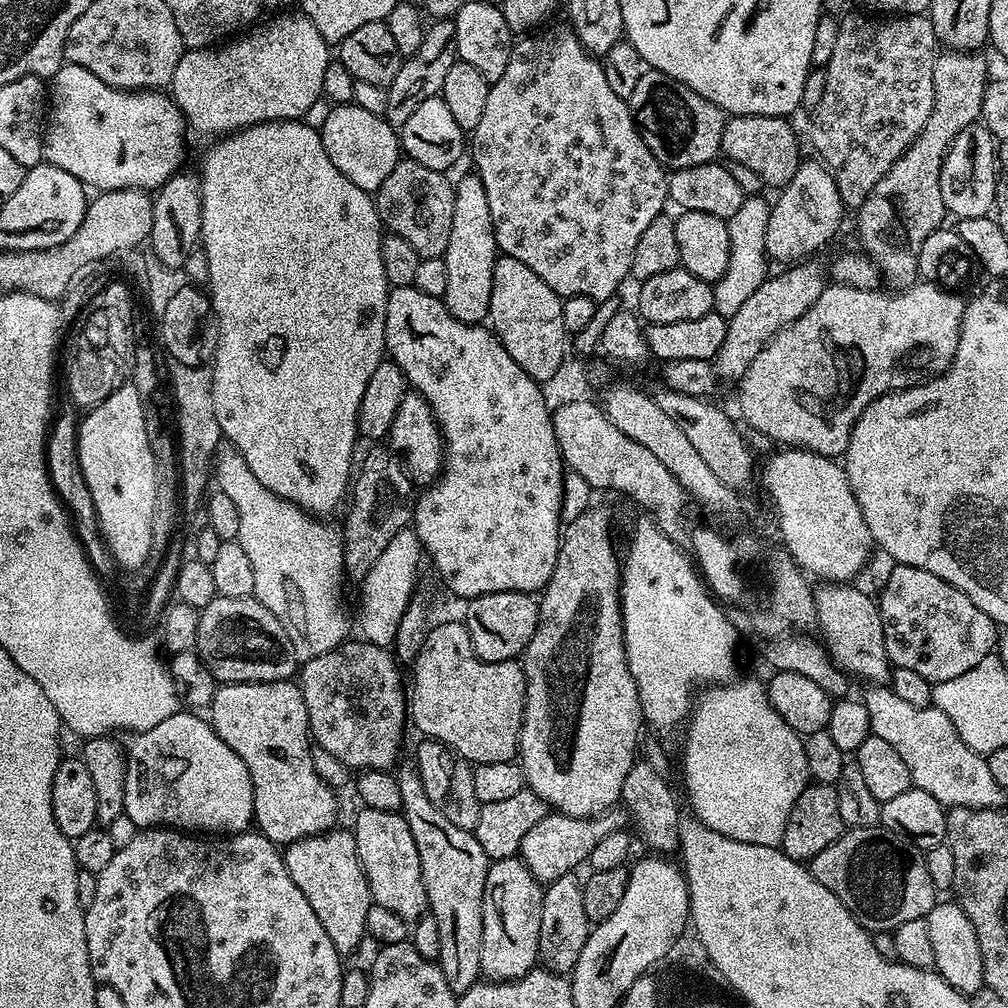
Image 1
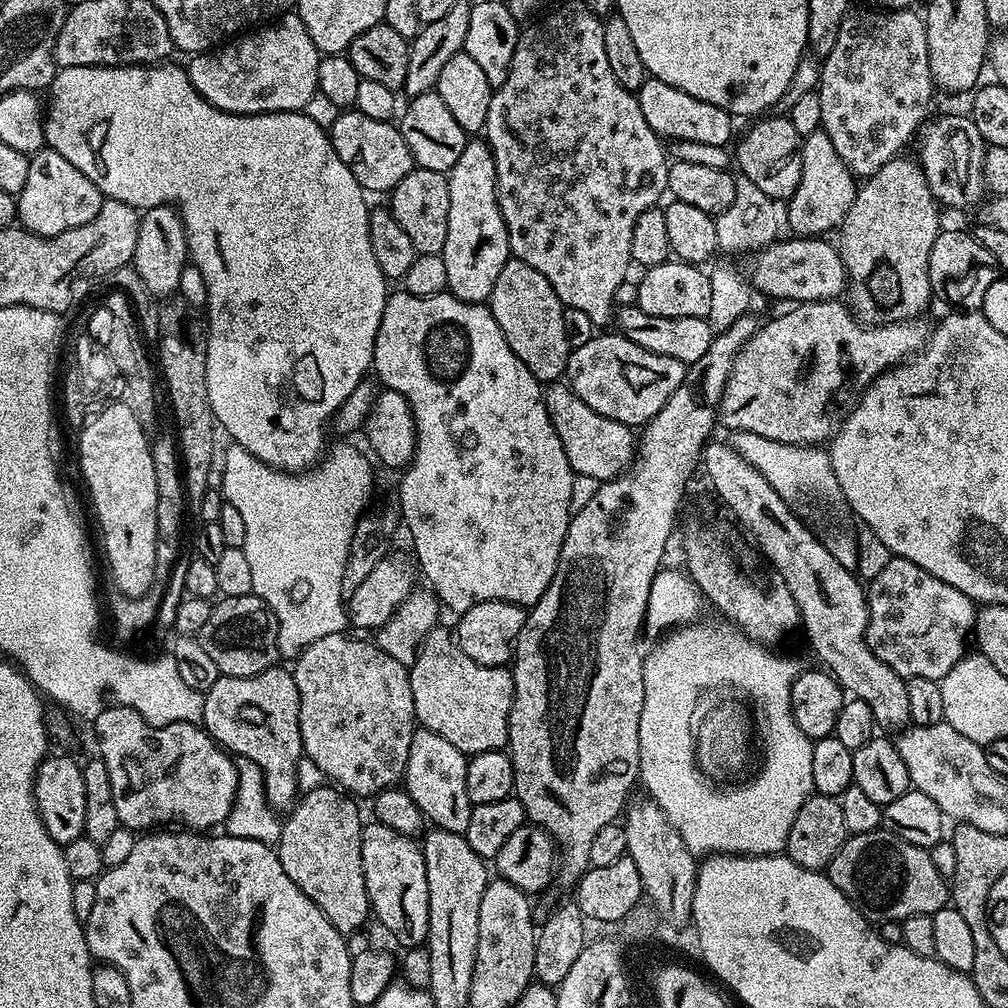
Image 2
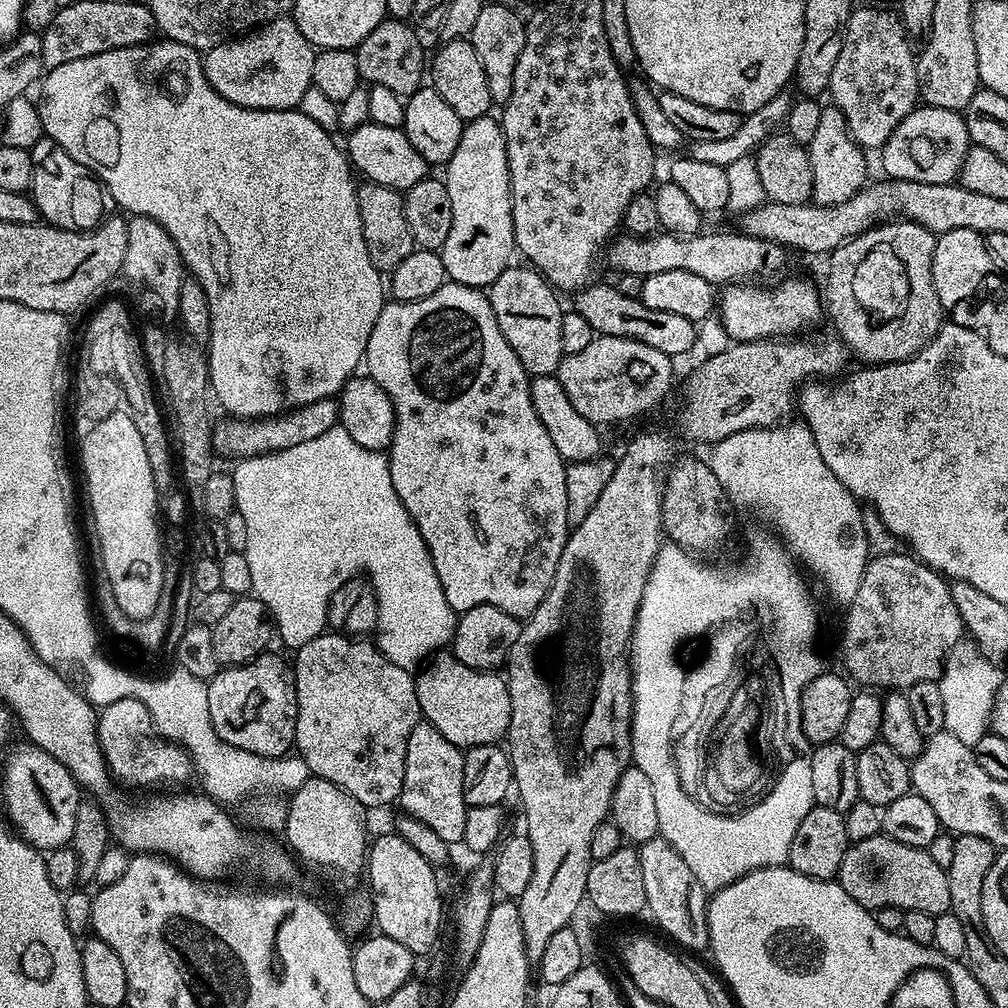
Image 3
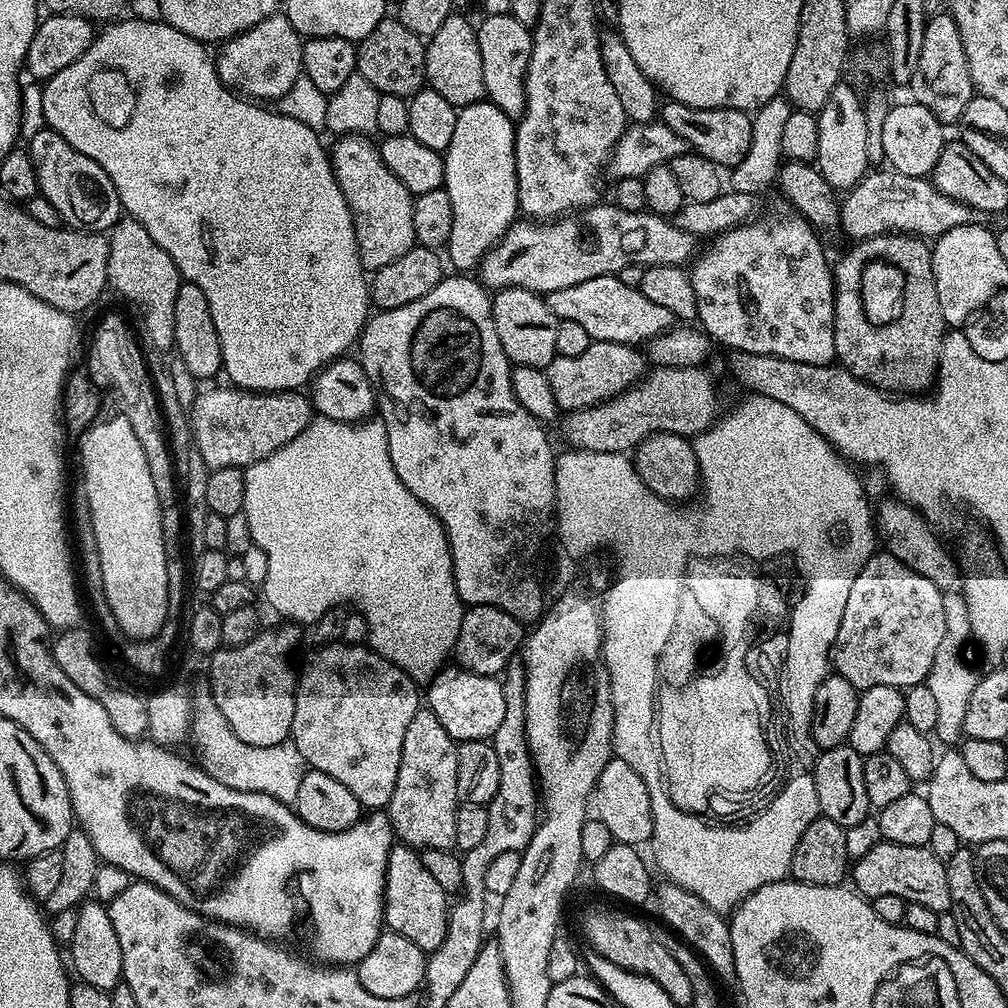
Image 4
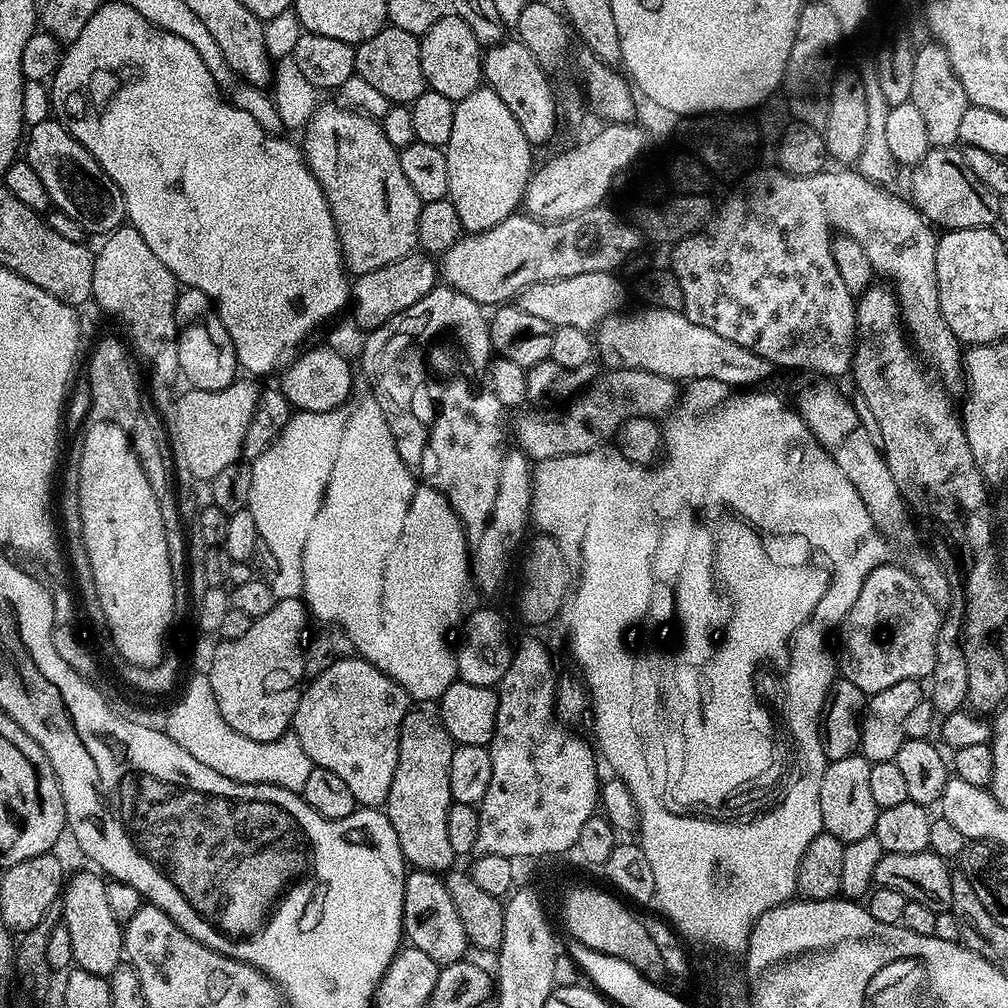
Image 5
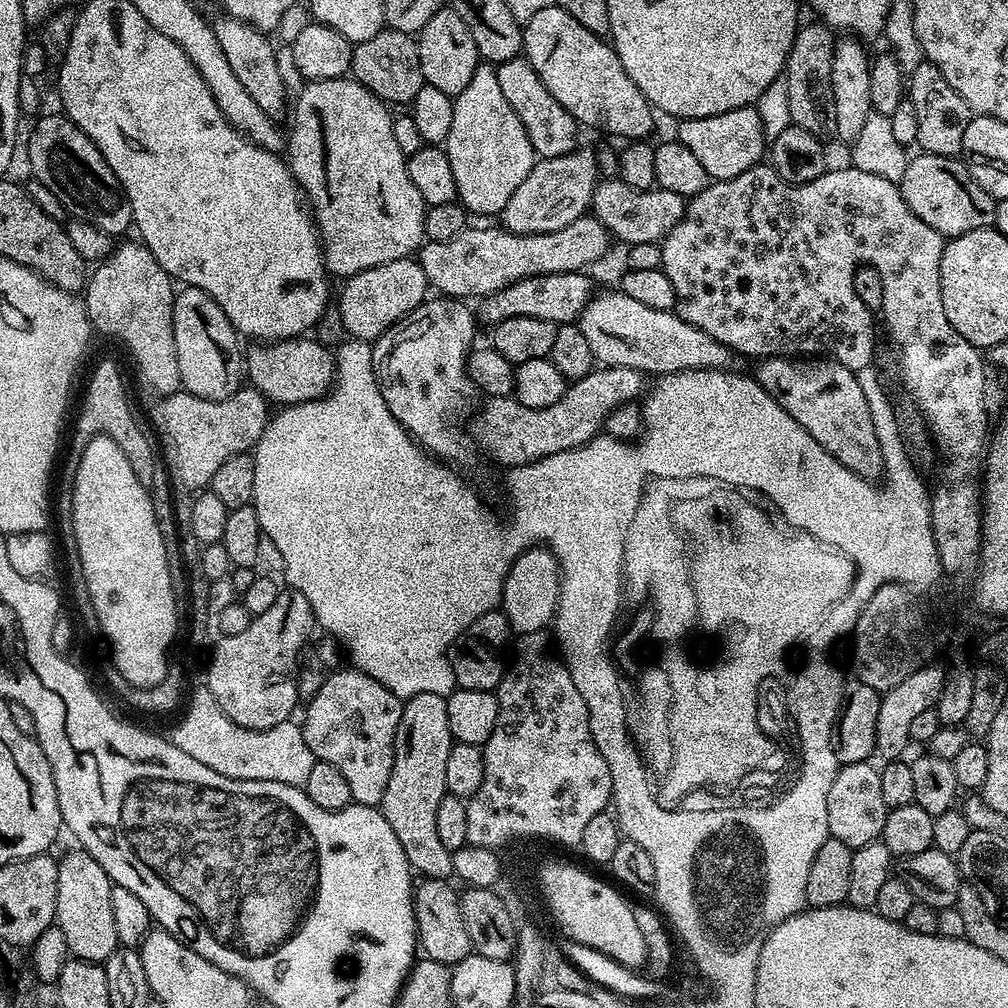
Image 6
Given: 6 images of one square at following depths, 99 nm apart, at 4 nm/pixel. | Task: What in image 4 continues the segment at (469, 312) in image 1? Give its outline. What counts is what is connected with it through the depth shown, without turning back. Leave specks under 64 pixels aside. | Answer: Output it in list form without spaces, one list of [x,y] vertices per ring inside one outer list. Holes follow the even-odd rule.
[[[481,102],[457,111],[454,138],[450,138],[450,146],[442,153],[443,187],[450,194],[450,207],[454,210],[454,223],[446,245],[446,260],[456,267],[453,269],[479,269],[489,250],[495,248],[508,229],[517,223],[520,203],[515,145],[516,124],[513,117],[502,114],[498,106]]]

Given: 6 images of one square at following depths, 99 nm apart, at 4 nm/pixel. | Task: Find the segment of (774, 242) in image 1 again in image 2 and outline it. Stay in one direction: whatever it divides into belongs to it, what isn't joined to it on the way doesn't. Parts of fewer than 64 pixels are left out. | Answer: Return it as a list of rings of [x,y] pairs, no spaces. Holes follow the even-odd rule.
[[[818,131],[803,137],[802,146],[802,178],[800,185],[794,190],[792,197],[786,201],[786,224],[793,228],[797,237],[828,234],[828,231],[839,229],[846,218],[850,206],[854,206],[854,198],[858,187],[857,177],[842,162],[841,155],[834,148],[834,142],[824,131]]]

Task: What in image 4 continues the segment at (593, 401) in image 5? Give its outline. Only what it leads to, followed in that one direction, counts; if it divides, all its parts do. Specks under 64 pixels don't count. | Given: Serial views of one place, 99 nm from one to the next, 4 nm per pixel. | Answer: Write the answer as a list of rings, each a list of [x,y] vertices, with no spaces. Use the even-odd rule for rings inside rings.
[[[653,367],[632,388],[620,392],[601,404],[567,413],[564,436],[573,449],[581,452],[618,452],[628,454],[650,434],[669,432],[695,438],[715,424],[721,415],[716,384],[704,373],[703,367]]]

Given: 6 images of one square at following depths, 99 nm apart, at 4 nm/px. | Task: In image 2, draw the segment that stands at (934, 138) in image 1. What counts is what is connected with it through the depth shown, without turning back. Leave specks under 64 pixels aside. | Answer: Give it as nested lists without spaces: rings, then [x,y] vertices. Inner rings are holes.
[[[901,154],[886,162],[873,176],[857,187],[854,206],[846,214],[838,229],[840,257],[846,266],[848,286],[846,303],[861,321],[872,324],[895,324],[897,320],[915,321],[934,300],[930,286],[930,246],[942,231],[941,205],[932,197],[926,174],[920,169],[919,159],[907,160]]]

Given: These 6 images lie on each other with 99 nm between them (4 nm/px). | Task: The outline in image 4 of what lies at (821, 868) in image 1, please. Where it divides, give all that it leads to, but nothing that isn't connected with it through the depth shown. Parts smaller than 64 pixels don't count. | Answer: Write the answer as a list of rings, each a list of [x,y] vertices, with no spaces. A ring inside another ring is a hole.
[[[881,839],[874,850],[862,854],[862,858],[851,865],[850,884],[869,901],[882,898],[882,894],[894,894],[910,904],[926,906],[938,913],[949,911],[952,906],[950,885],[946,879],[946,863],[934,858],[934,854],[926,846],[898,846]]]

